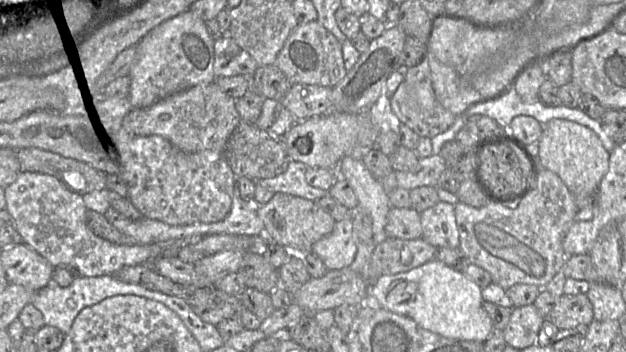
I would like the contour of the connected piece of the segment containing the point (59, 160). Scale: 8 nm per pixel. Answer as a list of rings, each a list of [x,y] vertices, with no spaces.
[[[39,148],[16,150],[22,171],[52,175],[71,190],[85,195],[106,188],[106,172],[84,162]]]

